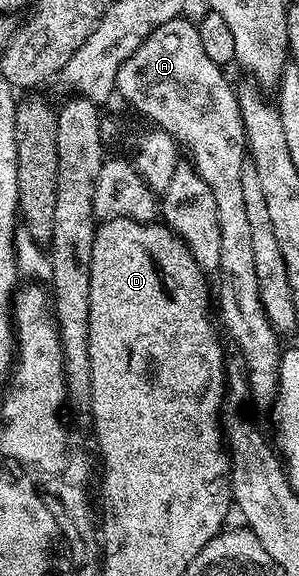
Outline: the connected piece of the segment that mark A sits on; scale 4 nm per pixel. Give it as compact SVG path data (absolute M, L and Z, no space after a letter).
M184 16L163 23L163 27L153 29L151 35L119 67L116 96L122 97L133 109L138 109L145 117L153 120L156 128L170 133L182 146L189 148L188 160L197 174L211 187L219 211L219 267L215 270L215 305L221 308L220 324L233 336L237 344L239 359L245 366L245 376L249 379L249 395L252 404L257 404L265 411L272 410L277 397L279 369L283 345L280 345L277 330L271 327L263 311L263 299L259 295L259 279L255 275L255 254L251 248L251 222L247 219L245 200L243 200L243 163L247 160L247 142L241 108L237 102L237 90L225 78L226 70L211 61L203 51L200 31L192 21L185 21Z

